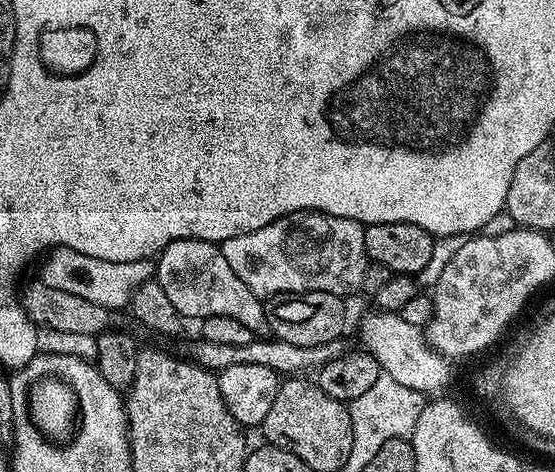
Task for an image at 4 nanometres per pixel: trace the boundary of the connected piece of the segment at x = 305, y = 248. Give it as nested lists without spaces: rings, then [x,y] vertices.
[[[302,210],[298,214],[287,214],[285,218],[277,218],[272,224],[260,228],[256,232],[248,232],[244,236],[232,236],[232,240],[224,240],[220,249],[224,260],[232,267],[232,272],[252,288],[256,297],[263,300],[287,294],[303,294],[309,290],[323,290],[329,294],[347,296],[353,290],[362,290],[364,272],[368,265],[364,248],[364,232],[366,226],[356,220],[348,220],[340,216],[322,214],[318,210]]]

